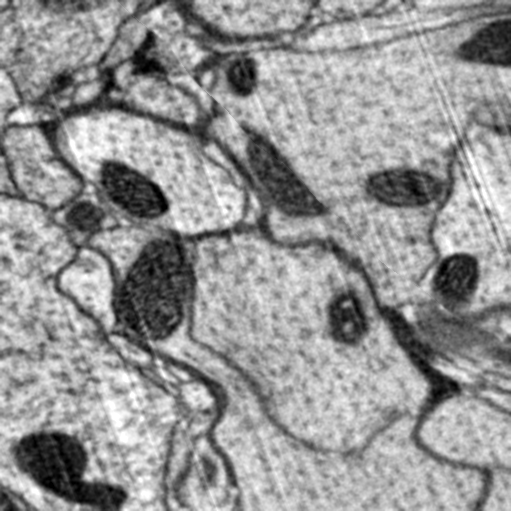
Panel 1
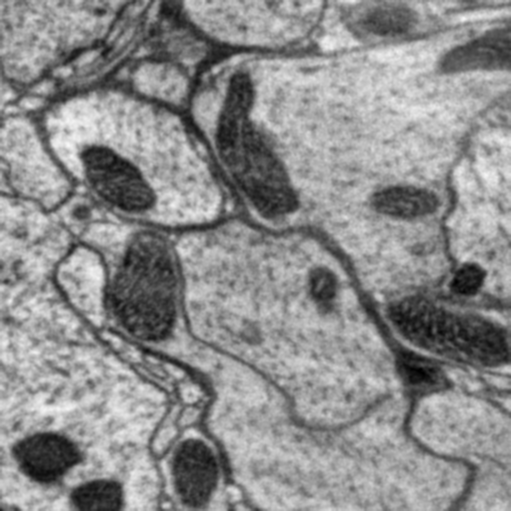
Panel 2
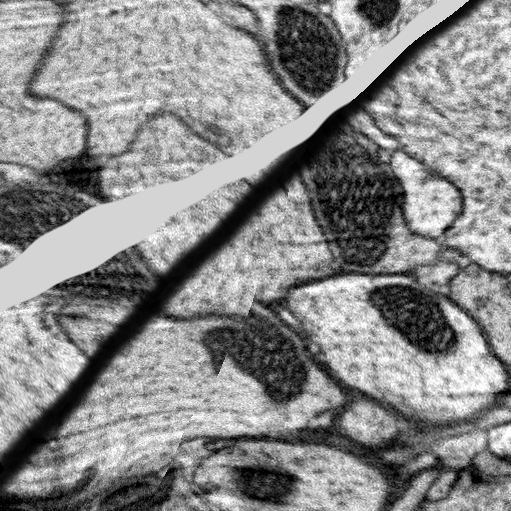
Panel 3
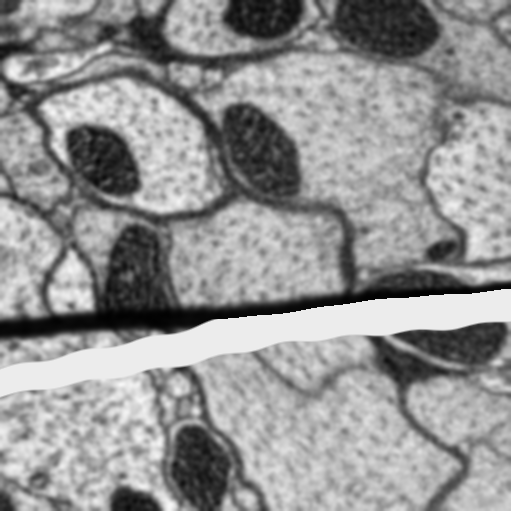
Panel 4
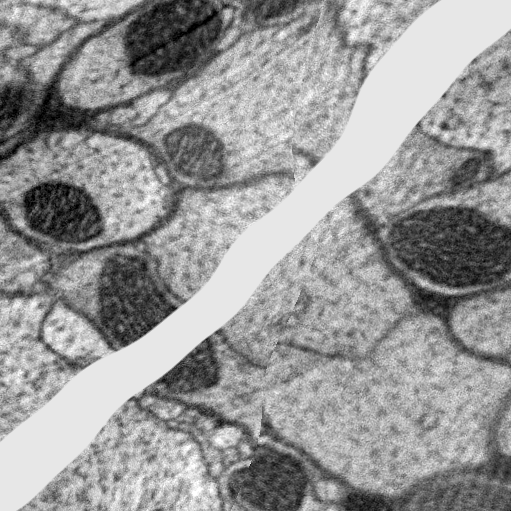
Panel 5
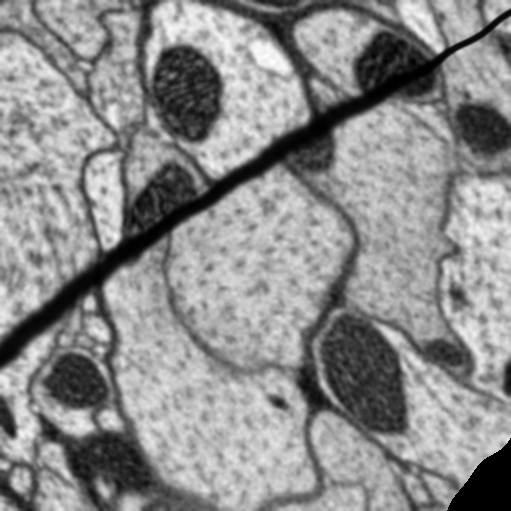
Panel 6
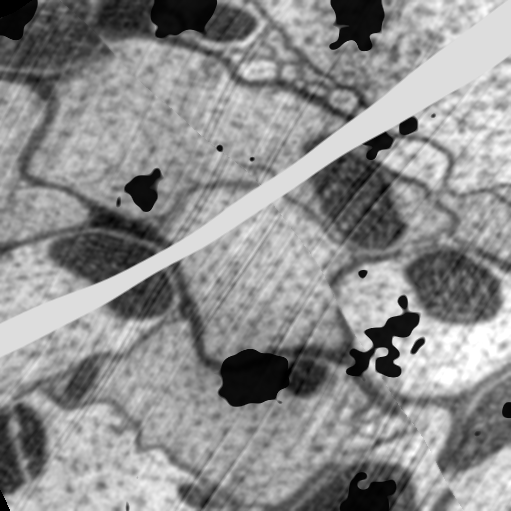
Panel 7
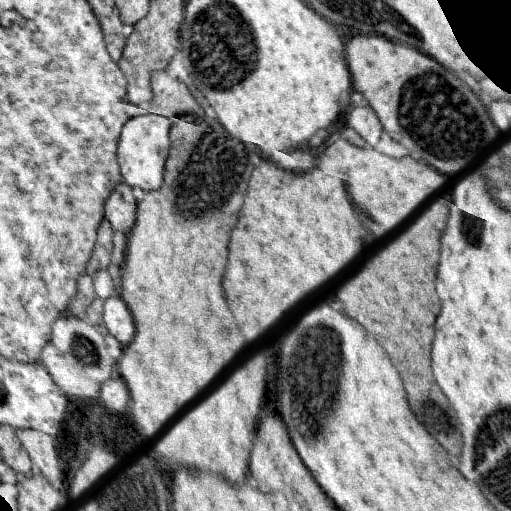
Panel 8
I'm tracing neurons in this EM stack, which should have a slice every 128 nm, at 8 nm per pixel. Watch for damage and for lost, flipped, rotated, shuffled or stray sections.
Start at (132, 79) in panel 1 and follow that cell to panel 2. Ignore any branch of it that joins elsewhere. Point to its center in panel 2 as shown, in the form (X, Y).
(161, 82)

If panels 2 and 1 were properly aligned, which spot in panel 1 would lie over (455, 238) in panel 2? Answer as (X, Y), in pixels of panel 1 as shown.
(445, 224)

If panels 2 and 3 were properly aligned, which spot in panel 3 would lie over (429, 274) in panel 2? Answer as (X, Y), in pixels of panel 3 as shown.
(91, 310)

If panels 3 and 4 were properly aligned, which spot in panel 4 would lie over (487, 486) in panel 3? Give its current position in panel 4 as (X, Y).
(90, 32)

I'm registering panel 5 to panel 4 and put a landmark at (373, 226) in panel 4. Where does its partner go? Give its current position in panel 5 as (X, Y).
(376, 186)

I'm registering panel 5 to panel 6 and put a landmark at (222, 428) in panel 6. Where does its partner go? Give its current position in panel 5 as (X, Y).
(384, 400)

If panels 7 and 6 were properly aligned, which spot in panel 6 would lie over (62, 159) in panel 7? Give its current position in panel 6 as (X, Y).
(283, 453)

